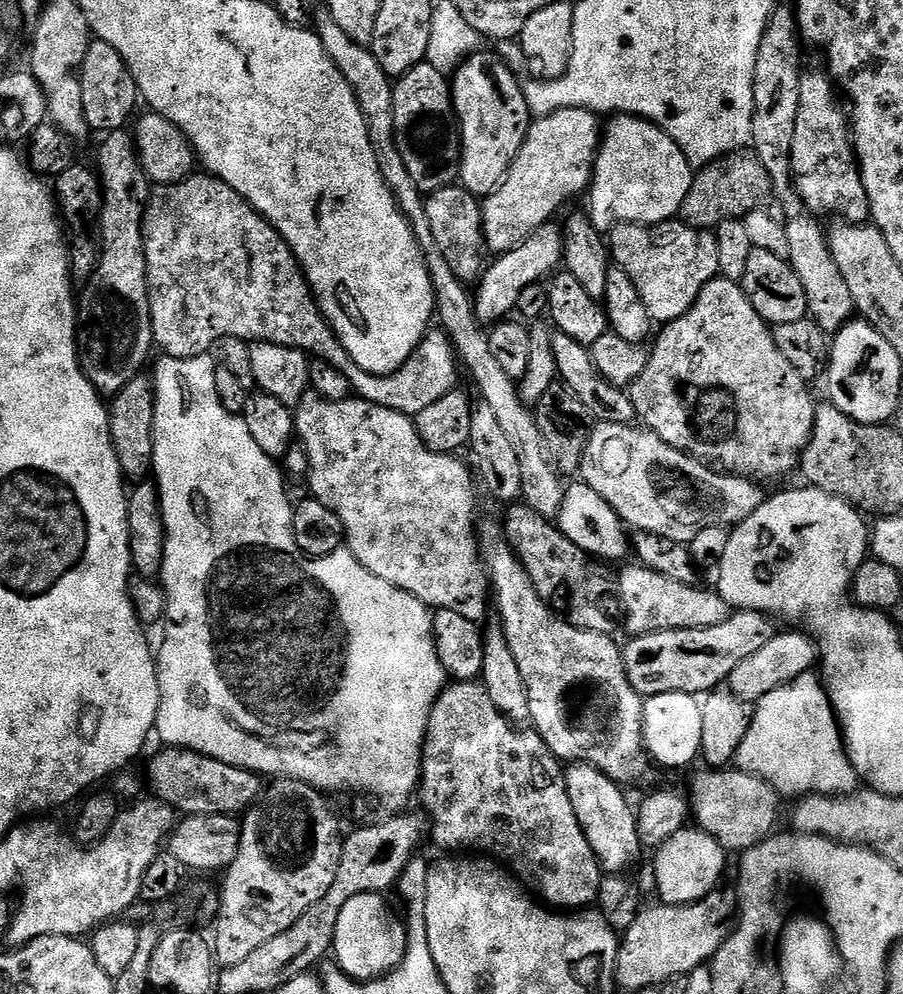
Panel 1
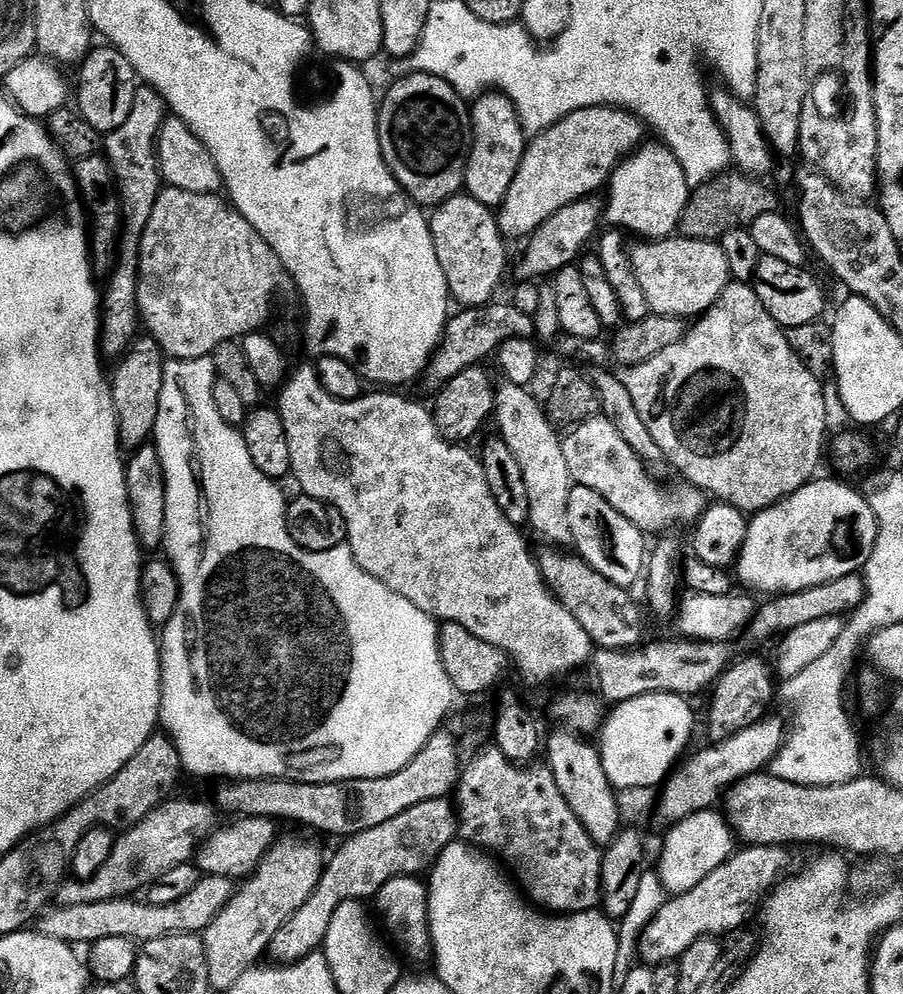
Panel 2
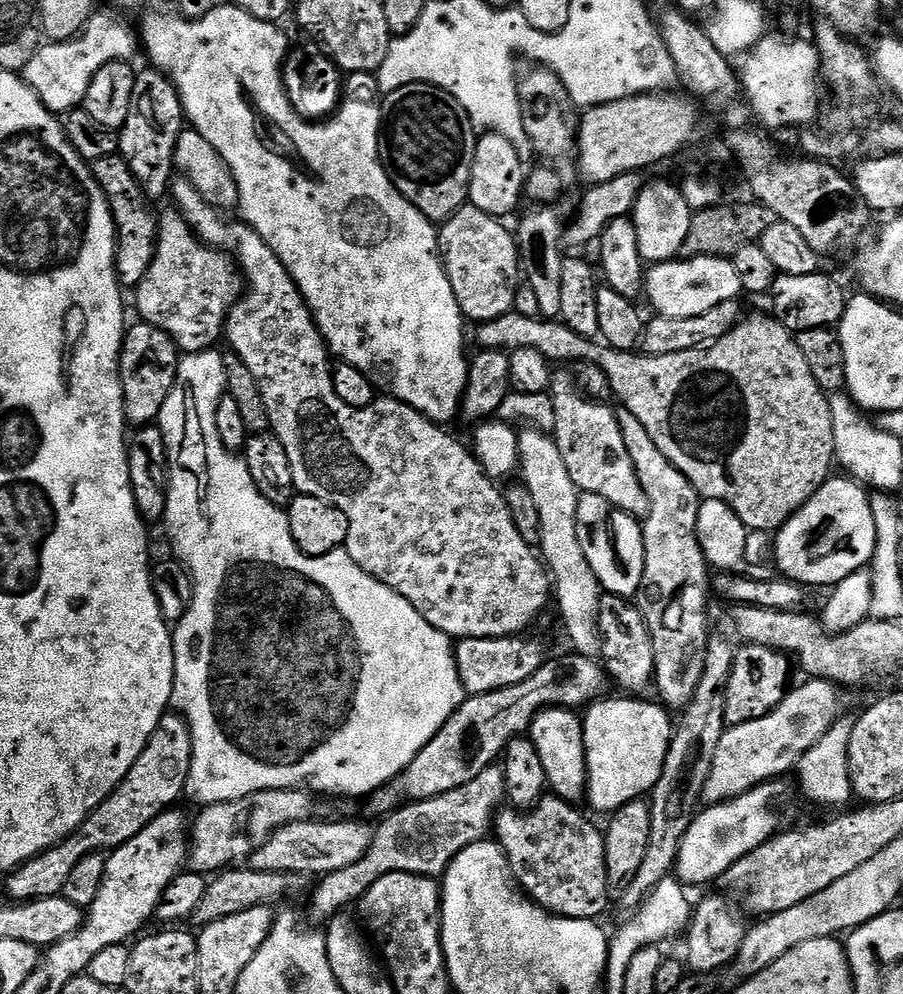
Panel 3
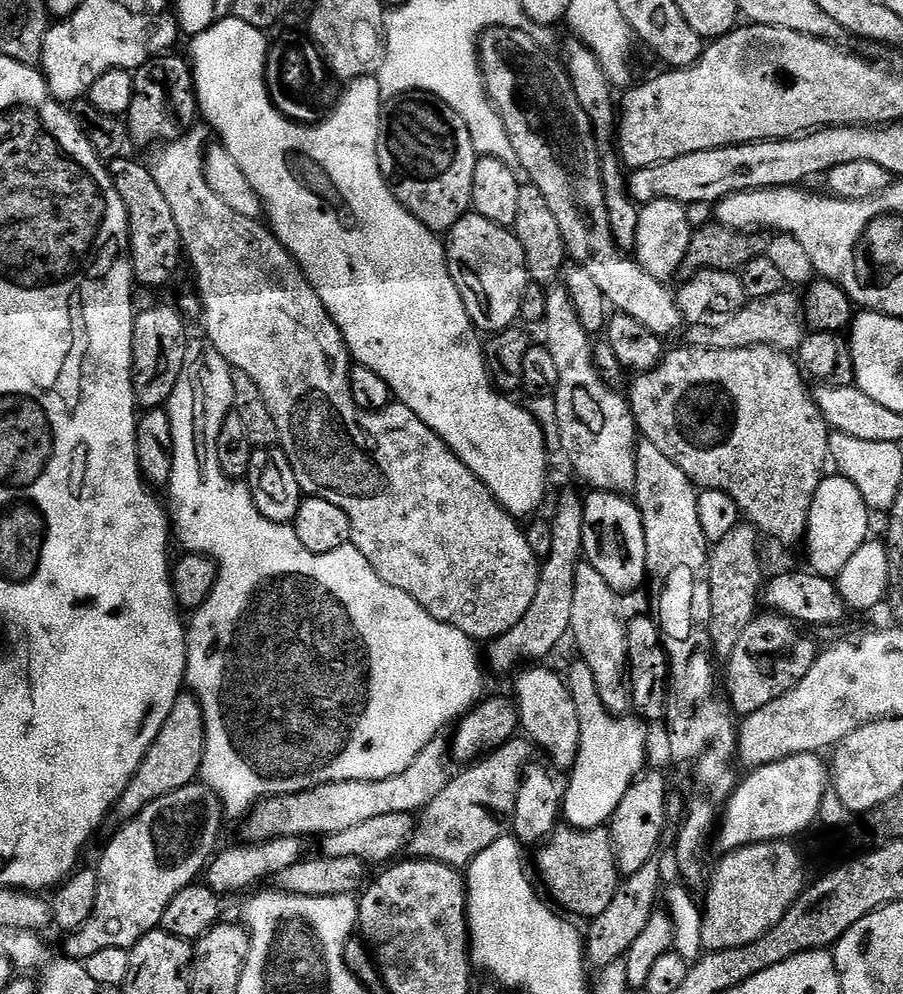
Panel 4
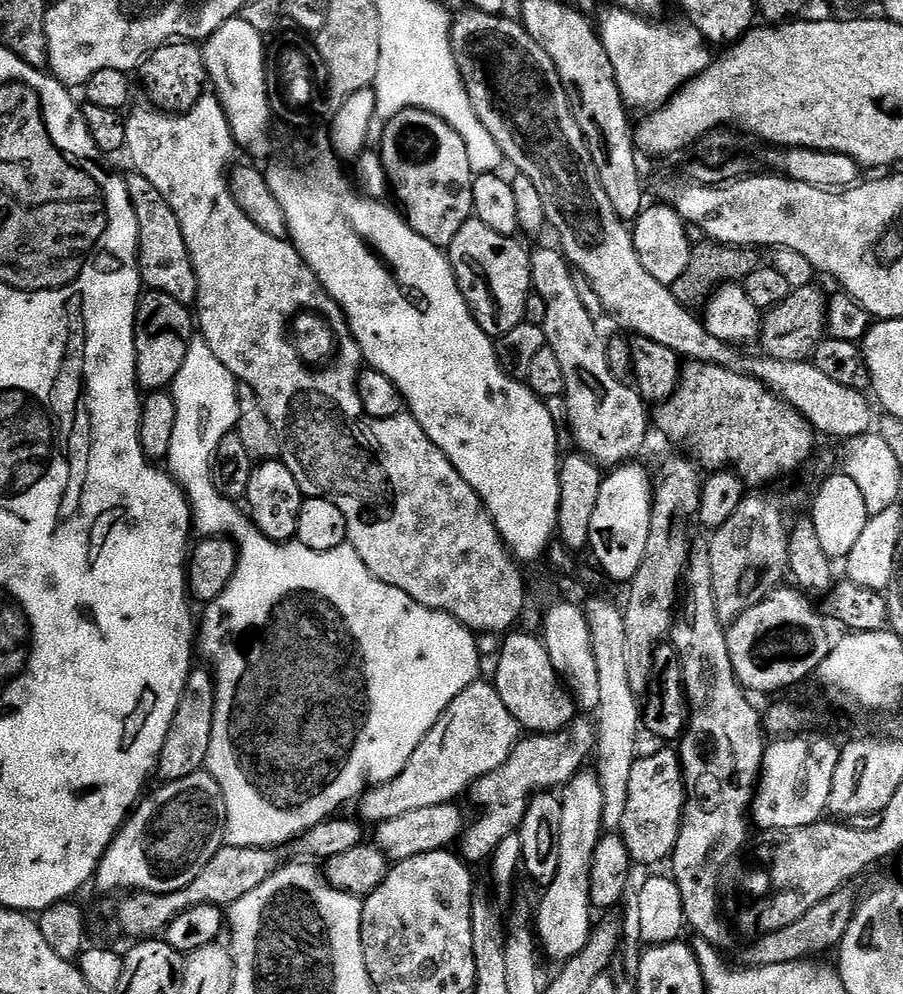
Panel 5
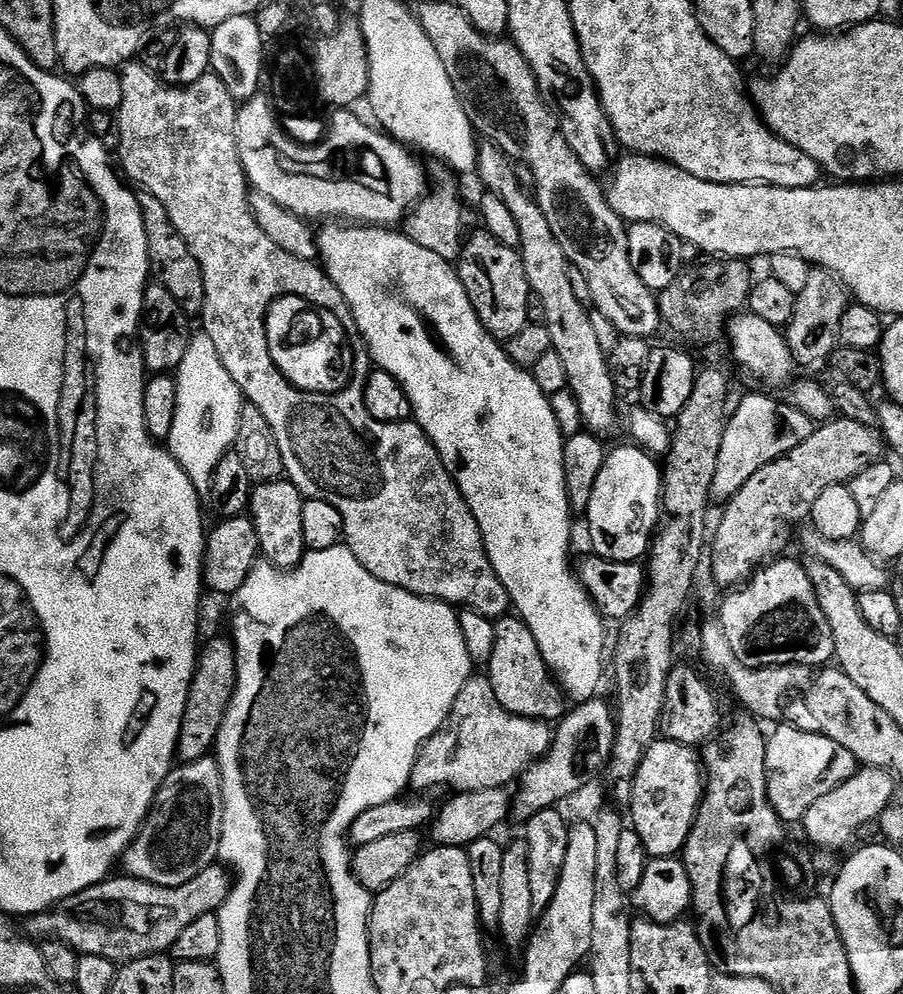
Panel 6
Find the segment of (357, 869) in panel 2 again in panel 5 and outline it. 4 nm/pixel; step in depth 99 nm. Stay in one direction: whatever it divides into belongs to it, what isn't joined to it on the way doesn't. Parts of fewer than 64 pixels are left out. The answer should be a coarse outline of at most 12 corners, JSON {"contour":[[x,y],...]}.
{"contour":[[577,718],[528,734],[478,778],[458,852],[487,861],[517,835],[532,797],[563,789],[596,751]]}

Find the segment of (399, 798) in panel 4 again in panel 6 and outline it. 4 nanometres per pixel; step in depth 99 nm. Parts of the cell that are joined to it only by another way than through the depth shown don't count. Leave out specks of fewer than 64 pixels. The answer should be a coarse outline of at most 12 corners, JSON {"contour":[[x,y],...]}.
{"contour":[[487,675],[421,746],[411,791],[515,785],[551,723],[510,714]]}

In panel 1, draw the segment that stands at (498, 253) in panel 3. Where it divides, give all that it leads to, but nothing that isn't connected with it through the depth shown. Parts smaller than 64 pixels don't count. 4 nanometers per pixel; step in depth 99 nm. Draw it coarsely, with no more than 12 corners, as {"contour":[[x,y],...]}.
{"contour":[[459,183],[427,193],[442,258],[460,281],[486,267],[481,201]]}

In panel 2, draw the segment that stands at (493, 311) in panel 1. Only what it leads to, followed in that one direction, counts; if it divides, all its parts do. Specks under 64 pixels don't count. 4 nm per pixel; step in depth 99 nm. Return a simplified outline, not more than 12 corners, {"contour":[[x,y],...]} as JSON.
{"contour":[[605,201],[562,206],[527,241],[521,277],[551,278],[597,239]]}

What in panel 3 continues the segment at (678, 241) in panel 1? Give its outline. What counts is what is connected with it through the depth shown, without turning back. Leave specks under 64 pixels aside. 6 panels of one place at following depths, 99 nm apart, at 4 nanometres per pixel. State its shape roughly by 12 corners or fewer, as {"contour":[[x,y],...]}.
{"contour":[[731,259],[651,265],[652,312],[698,318],[741,295]]}

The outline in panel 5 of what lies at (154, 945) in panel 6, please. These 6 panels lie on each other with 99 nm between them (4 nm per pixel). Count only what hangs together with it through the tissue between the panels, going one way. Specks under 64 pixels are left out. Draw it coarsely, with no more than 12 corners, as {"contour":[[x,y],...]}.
{"contour":[[222,847],[177,892],[129,891],[112,920],[156,938],[190,906],[231,906],[273,877],[266,848]]}

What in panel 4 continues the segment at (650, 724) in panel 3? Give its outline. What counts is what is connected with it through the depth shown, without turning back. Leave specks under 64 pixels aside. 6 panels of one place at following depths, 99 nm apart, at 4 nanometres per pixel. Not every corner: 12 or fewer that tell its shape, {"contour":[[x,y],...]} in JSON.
{"contour":[[576,662],[566,683],[580,749],[562,792],[567,827],[616,808],[645,771],[648,732],[602,706]]}

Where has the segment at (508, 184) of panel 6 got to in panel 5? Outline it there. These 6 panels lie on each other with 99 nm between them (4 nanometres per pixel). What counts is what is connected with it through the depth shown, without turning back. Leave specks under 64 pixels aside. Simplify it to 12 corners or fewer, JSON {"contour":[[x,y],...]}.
{"contour":[[531,249],[544,343],[562,366],[566,427],[615,470],[650,412],[614,378],[608,340],[563,252]]}

